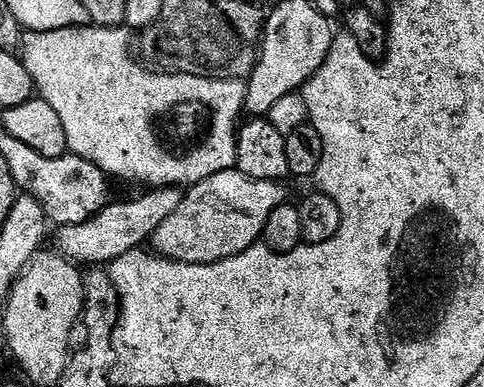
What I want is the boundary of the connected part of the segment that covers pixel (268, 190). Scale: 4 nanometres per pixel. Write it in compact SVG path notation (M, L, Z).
M238 171L219 172L184 192L182 202L153 234L151 251L167 260L187 264L213 264L253 248L263 237L270 214L286 202L283 183L255 180Z

